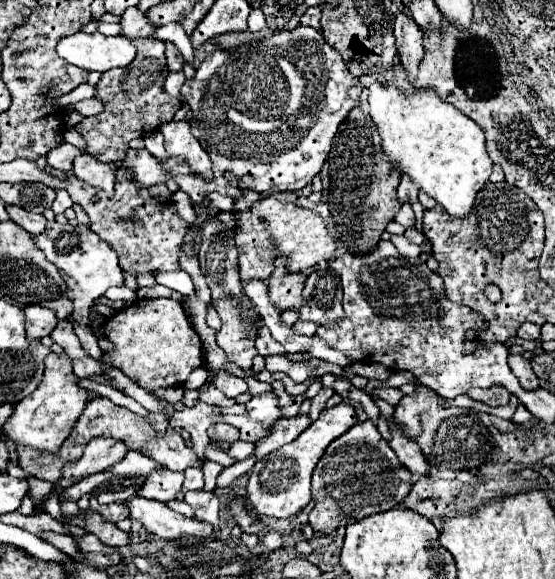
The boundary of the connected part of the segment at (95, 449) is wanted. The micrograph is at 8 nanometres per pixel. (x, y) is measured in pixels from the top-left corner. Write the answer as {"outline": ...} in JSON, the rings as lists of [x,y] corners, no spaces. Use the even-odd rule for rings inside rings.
{"outline":[[[94,437],[88,441],[80,459],[66,463],[62,467],[62,479],[76,481],[76,479],[84,479],[86,475],[104,471],[110,465],[118,463],[118,459],[122,459],[122,455],[126,455],[126,451],[128,449],[124,447],[124,443],[118,443],[116,439]]]}

